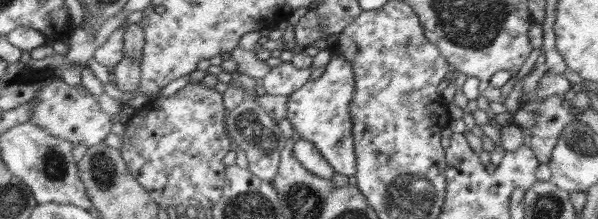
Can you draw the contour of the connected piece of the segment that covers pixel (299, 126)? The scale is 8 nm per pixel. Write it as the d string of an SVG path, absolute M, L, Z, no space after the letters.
M332 55L321 77L309 80L287 97L285 116L300 138L310 141L334 171L348 177L356 172L351 119L351 103L357 91L355 72L342 55Z

